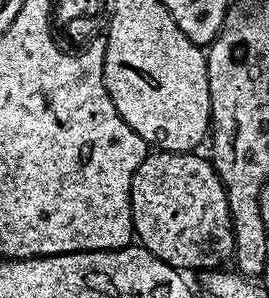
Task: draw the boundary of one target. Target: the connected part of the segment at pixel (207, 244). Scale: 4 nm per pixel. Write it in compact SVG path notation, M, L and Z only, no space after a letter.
M151 151L140 162L130 187L134 235L141 247L179 270L209 270L234 254L228 198L213 163L194 152Z

